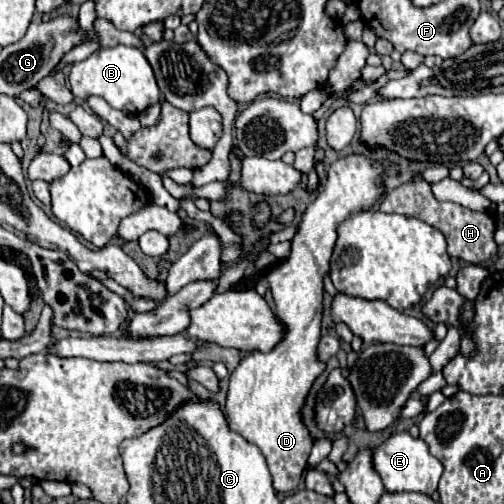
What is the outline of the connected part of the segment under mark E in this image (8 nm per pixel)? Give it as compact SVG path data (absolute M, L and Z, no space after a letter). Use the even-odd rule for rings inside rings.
M408 432L392 434L384 444L376 446L374 468L380 474L388 492L432 494L438 490L438 480L442 476L442 464L434 456L430 456L426 442L420 438L412 438Z

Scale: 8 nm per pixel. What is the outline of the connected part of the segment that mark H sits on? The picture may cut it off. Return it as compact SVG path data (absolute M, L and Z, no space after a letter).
M424 180L408 182L408 184L402 184L402 186L386 192L386 196L378 208L380 208L380 212L396 212L396 214L412 216L412 218L418 218L418 220L438 228L448 242L448 254L454 258L460 258L470 264L480 264L480 262L496 256L498 246L494 242L494 230L496 230L494 214L472 212L454 202L438 202L430 190L430 184Z

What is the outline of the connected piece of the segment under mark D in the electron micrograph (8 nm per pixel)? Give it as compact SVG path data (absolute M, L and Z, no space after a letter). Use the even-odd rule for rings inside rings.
M346 156L336 160L328 170L328 180L320 188L316 200L306 208L306 214L292 238L290 256L270 270L268 282L276 302L276 318L284 322L286 334L272 352L250 352L230 374L230 388L224 416L228 428L248 442L262 448L274 478L276 492L296 490L314 438L304 426L302 408L314 380L324 372L326 364L318 362L316 346L320 340L322 320L322 276L330 268L330 254L336 240L336 228L352 212L370 208L382 194L384 168L368 162L364 156Z

